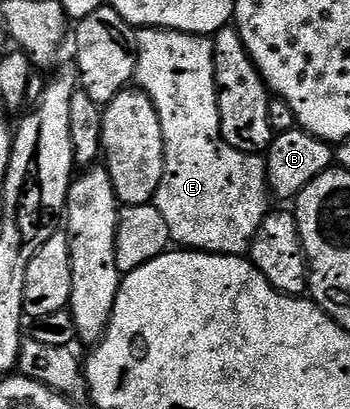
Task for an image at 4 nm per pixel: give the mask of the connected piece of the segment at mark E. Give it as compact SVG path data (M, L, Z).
M167 28L139 29L136 32L134 80L139 91L146 93L150 102L154 102L154 110L162 122L164 173L154 203L158 214L166 218L166 226L172 235L171 243L184 250L210 252L213 256L244 256L252 247L258 226L270 211L270 193L264 175L265 157L234 150L234 146L222 138L211 39Z

